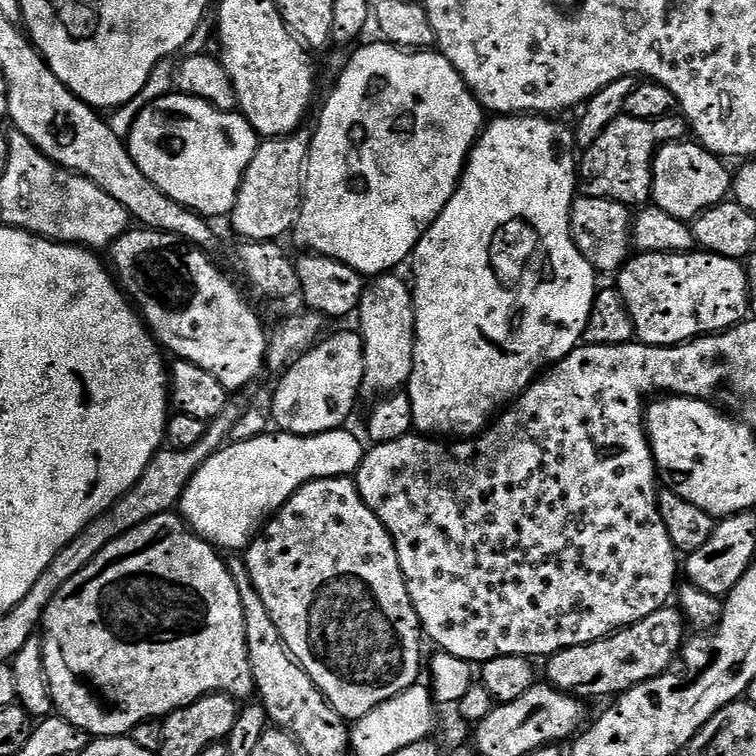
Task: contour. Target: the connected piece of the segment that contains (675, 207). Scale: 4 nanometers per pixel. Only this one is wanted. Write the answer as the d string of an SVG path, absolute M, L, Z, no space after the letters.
M691 142L664 144L652 159L652 199L657 208L674 214L674 218L691 222L715 204L725 203L732 191L733 173L723 159L709 152L703 144Z

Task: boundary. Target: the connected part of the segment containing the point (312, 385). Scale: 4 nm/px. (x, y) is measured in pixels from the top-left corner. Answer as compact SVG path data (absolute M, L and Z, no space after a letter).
M356 330L325 335L305 356L292 361L279 380L280 385L272 396L270 420L280 432L313 436L344 428L348 415L356 408L356 399L362 396L364 340Z

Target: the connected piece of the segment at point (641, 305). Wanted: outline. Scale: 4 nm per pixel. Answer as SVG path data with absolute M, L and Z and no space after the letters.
M642 252L633 255L618 273L618 287L630 310L639 343L674 346L733 328L749 315L748 274L739 260L731 260L713 252Z

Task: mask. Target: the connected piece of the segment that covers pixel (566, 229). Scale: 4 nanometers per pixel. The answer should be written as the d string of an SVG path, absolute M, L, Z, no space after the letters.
M517 114L489 119L476 139L476 145L472 147L472 153L468 155L468 163L464 165L464 174L456 186L456 193L412 251L410 287L416 307L416 345L414 370L406 385L406 395L410 398L412 426L417 433L435 434L440 438L471 438L480 435L493 417L525 392L545 369L569 356L575 348L581 347L586 322L590 318L590 306L598 291L598 273L590 266L590 262L586 262L586 258L582 258L570 230L570 210L578 195L576 133L569 125L567 128L556 120L559 119L544 114Z

